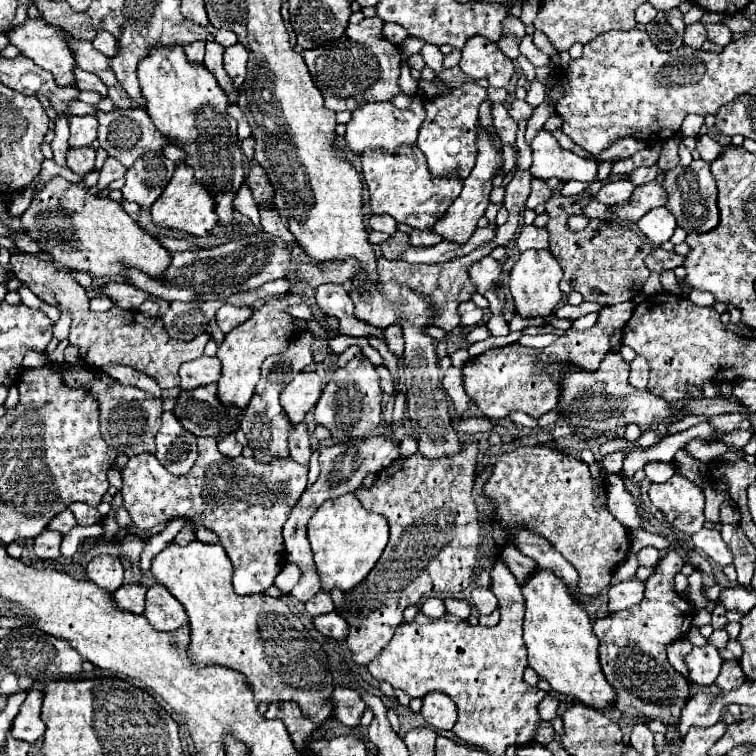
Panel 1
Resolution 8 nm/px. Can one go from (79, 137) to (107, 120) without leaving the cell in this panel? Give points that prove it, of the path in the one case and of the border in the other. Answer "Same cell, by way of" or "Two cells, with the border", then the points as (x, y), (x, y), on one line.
Two cells, with the border (68, 115), (97, 115), (99, 121), (97, 139)

